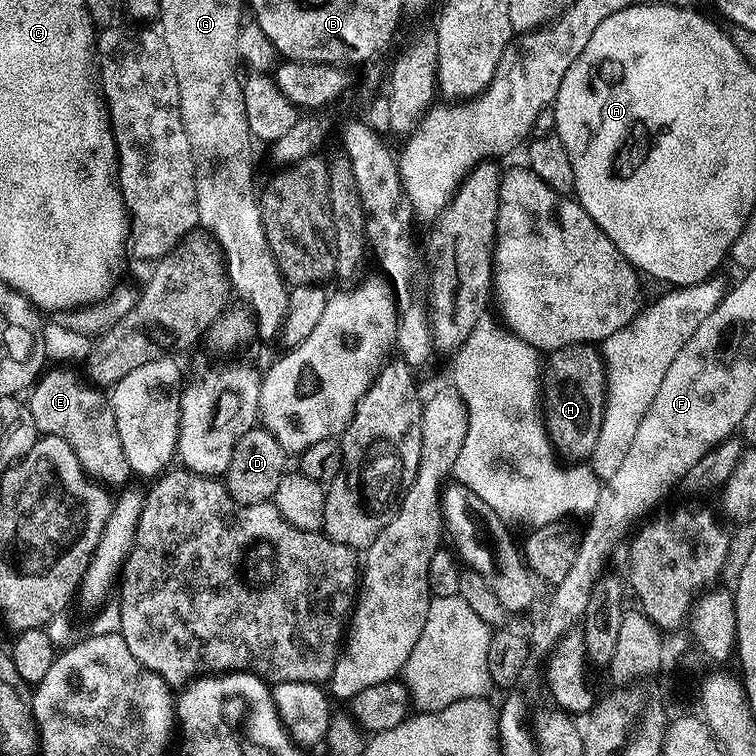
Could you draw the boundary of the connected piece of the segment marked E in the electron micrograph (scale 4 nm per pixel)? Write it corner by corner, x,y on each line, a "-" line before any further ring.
68,366
49,367
27,393
26,403
37,433
65,440
74,454
78,454
84,473
93,480
105,486
124,484
130,477
130,469
126,454
122,454
122,440
118,438
109,397
101,389
85,383
82,376
80,381
79,374
70,369

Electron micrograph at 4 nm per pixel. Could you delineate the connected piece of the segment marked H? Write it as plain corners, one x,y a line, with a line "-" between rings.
571,344
547,353
542,364
542,415
548,440
561,461
584,462
598,442
598,430
604,417
604,362
599,351
590,344

